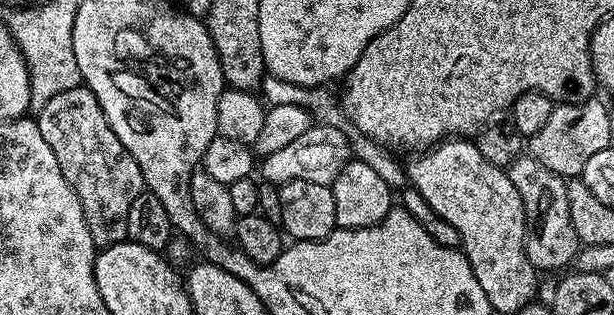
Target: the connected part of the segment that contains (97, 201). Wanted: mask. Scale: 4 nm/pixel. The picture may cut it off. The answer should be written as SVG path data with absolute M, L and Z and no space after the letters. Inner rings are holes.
M84 87L62 91L41 108L35 120L39 131L43 131L43 139L47 139L51 151L55 151L63 179L67 179L83 207L83 219L87 219L87 231L91 231L94 245L104 247L126 240L131 199L143 192L145 180L139 163L135 163L127 147L119 143L119 135L111 131L111 123L107 123L99 99Z

